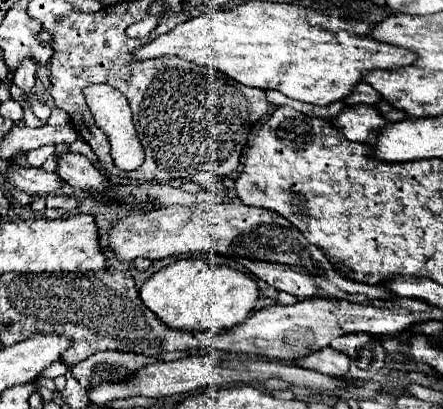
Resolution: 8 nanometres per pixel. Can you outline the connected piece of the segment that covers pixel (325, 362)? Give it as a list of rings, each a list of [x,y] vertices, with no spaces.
[[[323,348],[315,354],[309,354],[307,358],[297,360],[297,364],[303,368],[319,370],[321,374],[327,374],[333,378],[343,378],[347,376],[347,370],[349,370],[347,354],[339,354],[337,350],[331,350],[331,348]]]

